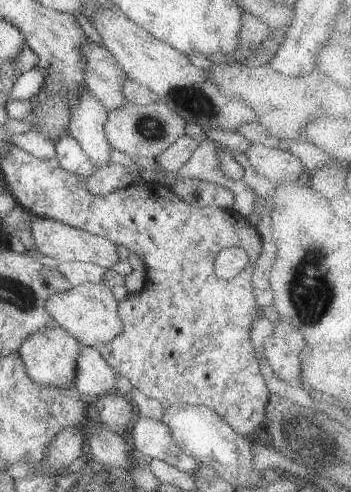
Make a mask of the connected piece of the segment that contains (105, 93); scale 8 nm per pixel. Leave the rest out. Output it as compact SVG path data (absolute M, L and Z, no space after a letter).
M90 39L79 46L83 56L83 84L107 111L121 108L126 102L121 84L126 76L111 53Z

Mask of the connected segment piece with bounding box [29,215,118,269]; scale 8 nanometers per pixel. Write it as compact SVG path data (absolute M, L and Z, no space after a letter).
M34 215L29 230L31 230L31 238L33 238L35 247L39 250L39 253L46 257L54 258L59 263L79 261L96 264L109 269L110 266L113 266L113 264L118 261L117 252L115 250L117 245L113 244L111 240L81 230L81 228L63 224L63 222L59 222L59 220Z

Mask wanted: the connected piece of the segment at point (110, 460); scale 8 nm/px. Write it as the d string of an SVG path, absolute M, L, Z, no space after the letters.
M99 422L91 423L80 429L85 432L84 436L90 448L90 457L103 466L113 466L113 468L123 468L123 470L129 471L131 462L129 462L129 452L127 452L124 438L107 430Z

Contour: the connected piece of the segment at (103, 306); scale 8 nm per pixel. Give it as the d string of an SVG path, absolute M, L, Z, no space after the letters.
M85 282L71 286L65 292L49 296L44 307L55 324L67 331L82 346L97 348L123 332L123 324L117 316L118 302L115 301L110 288L103 285Z

